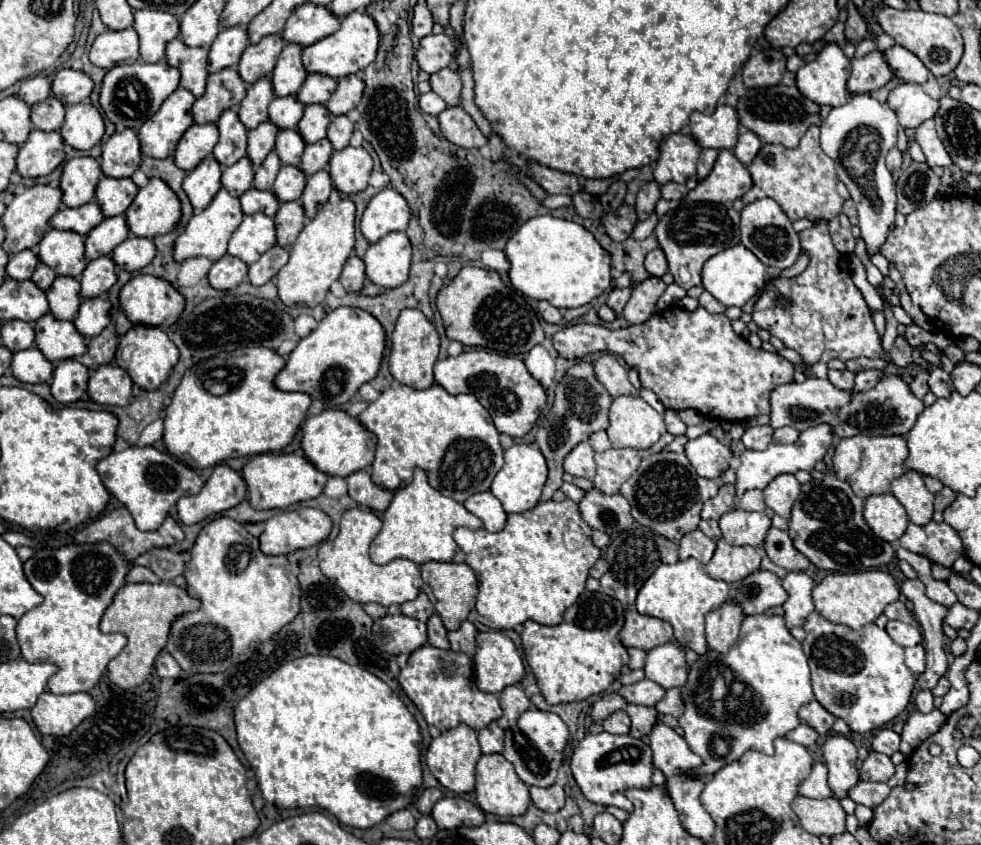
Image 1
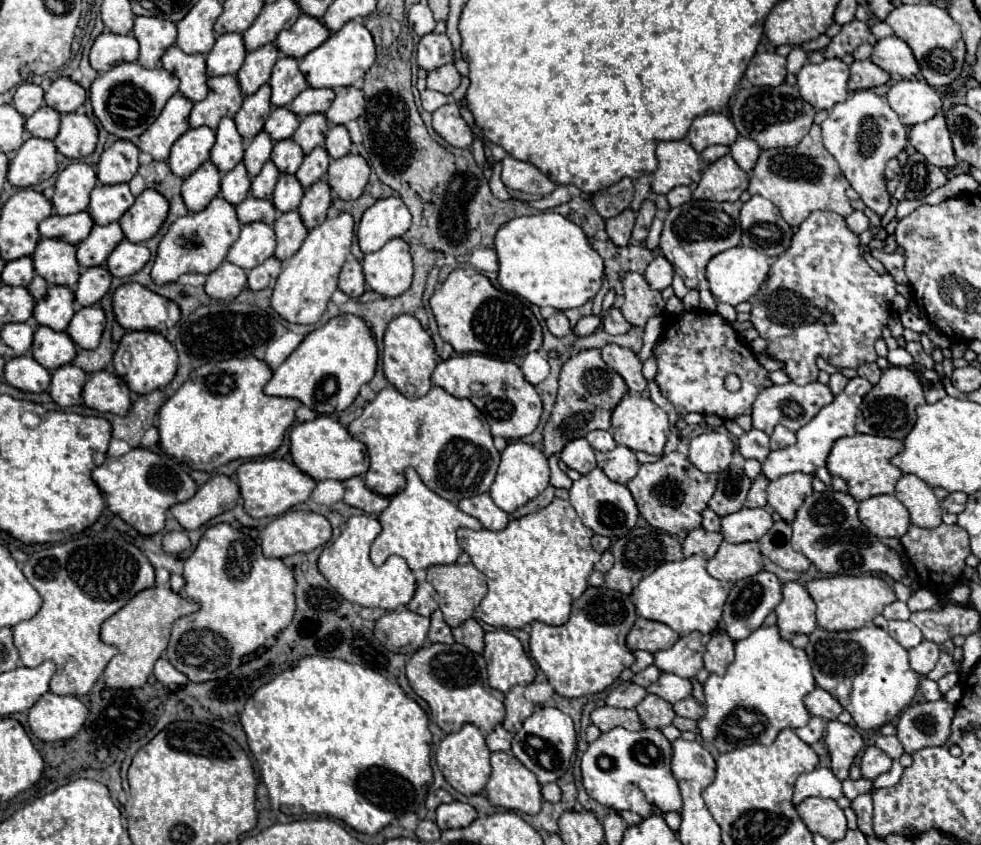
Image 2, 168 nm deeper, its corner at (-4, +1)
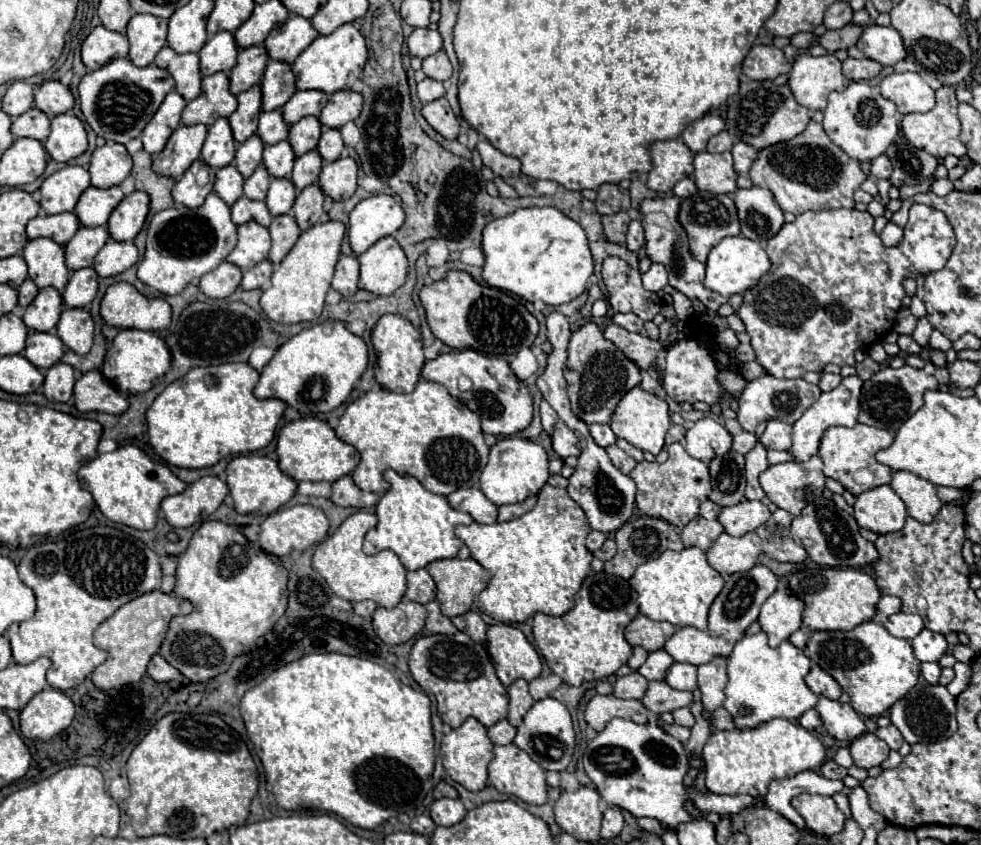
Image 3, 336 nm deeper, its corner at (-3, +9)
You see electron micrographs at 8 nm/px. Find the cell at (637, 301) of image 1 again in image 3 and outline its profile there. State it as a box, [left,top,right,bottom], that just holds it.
[602,258,660,322]

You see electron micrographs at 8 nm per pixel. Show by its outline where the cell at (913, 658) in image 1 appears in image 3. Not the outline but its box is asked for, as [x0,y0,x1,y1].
[912,628,948,662]

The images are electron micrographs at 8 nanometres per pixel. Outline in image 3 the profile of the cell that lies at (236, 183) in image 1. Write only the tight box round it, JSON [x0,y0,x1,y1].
[214,164,244,206]

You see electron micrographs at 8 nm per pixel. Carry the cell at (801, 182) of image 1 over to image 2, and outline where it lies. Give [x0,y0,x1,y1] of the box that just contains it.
[749,124,853,226]

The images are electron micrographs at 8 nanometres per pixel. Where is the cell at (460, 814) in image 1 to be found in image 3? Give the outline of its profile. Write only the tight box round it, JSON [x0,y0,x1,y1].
[430,798,466,826]

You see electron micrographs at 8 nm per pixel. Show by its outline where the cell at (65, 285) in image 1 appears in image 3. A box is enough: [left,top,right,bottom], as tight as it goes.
[24,288,62,332]

